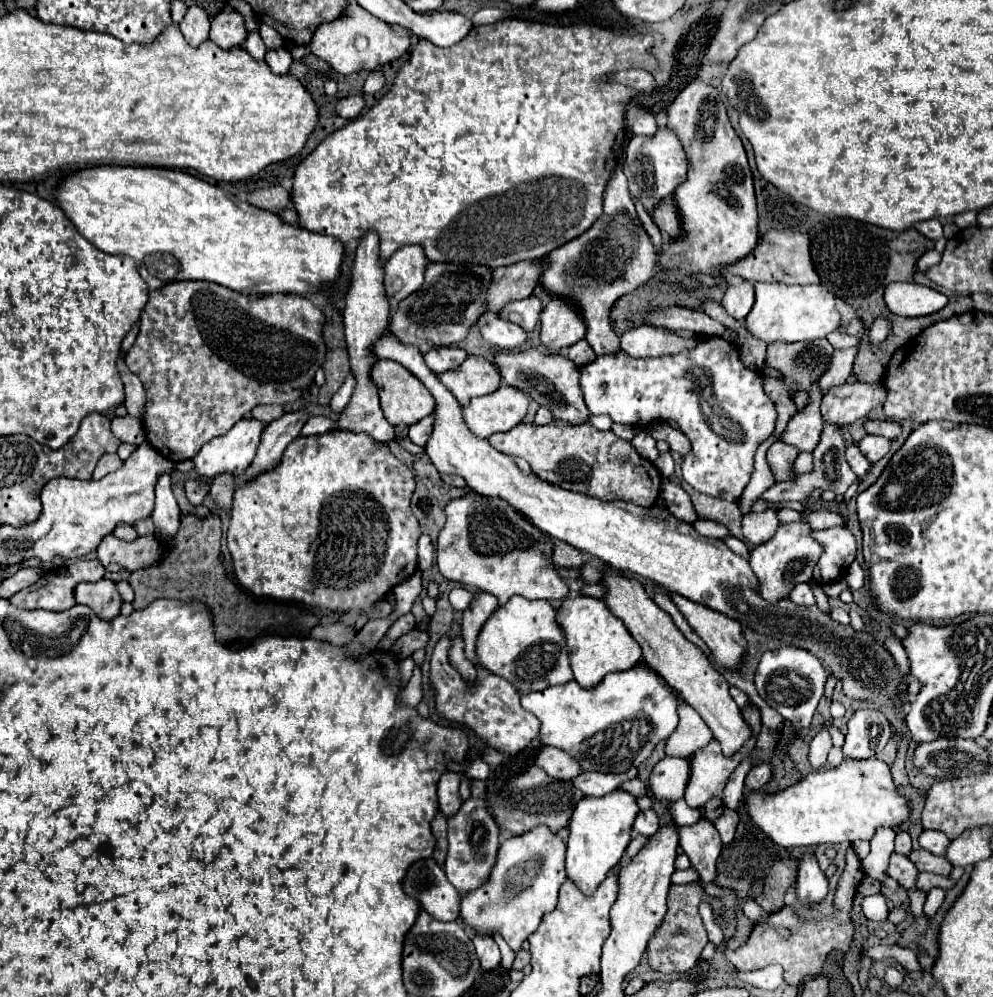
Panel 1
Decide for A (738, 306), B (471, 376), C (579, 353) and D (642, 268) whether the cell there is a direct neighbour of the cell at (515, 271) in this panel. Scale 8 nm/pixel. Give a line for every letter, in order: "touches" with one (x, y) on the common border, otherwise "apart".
A: apart
B: apart
C: apart
D: touches (542, 270)

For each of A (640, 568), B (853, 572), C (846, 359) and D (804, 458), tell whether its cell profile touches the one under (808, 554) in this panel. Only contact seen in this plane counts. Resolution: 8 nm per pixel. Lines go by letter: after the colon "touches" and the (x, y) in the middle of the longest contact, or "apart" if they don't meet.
A: touches (759, 586)
B: apart
C: apart
D: apart

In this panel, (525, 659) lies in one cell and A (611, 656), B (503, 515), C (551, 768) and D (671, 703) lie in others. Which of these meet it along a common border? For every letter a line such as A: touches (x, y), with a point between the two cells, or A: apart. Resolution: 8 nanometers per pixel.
A: touches (566, 643)
B: touches (525, 599)
C: apart
D: touches (548, 687)

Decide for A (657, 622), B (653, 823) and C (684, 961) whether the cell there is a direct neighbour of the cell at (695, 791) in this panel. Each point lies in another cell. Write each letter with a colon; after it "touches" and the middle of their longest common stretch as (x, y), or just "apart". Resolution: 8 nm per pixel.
A: touches (743, 742)
B: apart
C: apart

